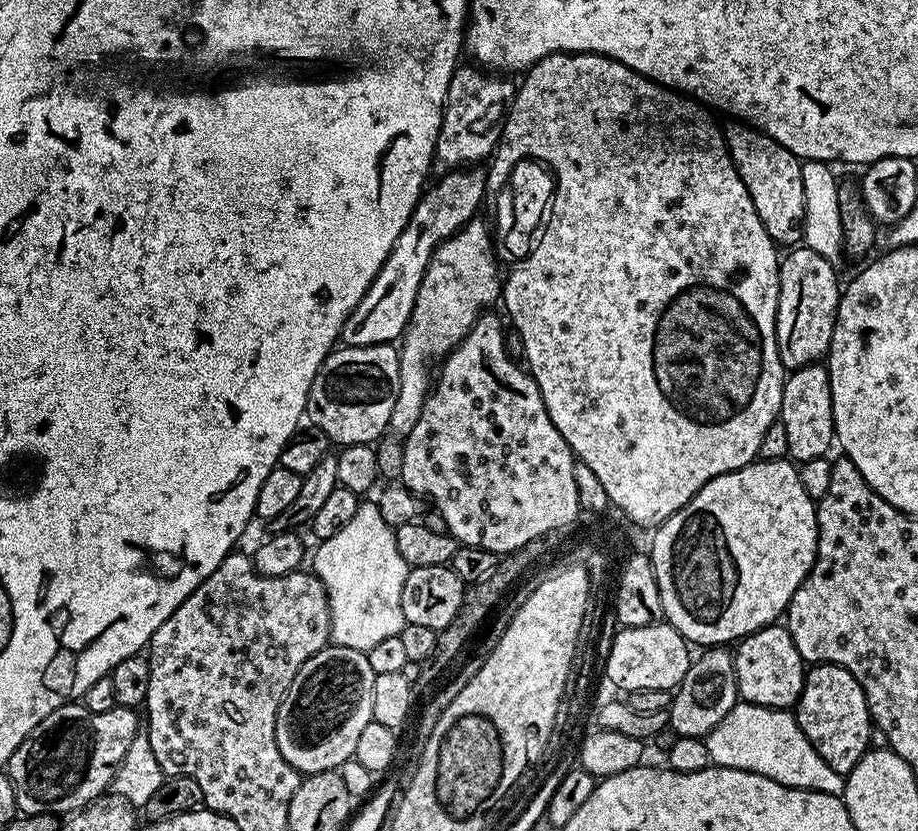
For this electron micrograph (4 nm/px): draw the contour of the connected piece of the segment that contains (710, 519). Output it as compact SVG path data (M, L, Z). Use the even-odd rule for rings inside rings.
M757 458L738 470L727 472L710 482L706 482L706 486L702 486L702 490L698 490L698 494L694 494L694 498L690 498L690 502L686 502L686 506L682 506L670 518L666 518L663 524L651 533L651 536L652 552L650 551L650 559L654 578L658 582L658 594L662 598L664 620L673 624L682 633L685 640L693 645L728 646L743 637L749 636L751 632L757 632L760 628L766 628L773 623L777 619L776 615L779 612L781 615L787 609L792 600L792 595L798 590L800 583L808 577L808 571L812 569L812 564L816 560L816 543L818 542L816 504L810 498L810 494L806 494L806 490L802 490L800 473L797 465L791 459L762 460Z

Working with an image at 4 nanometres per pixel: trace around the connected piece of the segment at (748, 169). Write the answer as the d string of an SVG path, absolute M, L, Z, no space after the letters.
M729 119L722 131L728 152L732 155L734 166L750 194L750 202L754 202L754 210L758 210L758 218L762 218L762 226L770 234L777 245L796 246L801 243L804 227L804 211L806 193L802 191L802 161L784 144L774 142L760 128L745 124L742 120Z

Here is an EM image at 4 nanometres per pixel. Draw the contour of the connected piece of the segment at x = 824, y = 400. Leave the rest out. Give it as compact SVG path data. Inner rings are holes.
M823 363L797 368L785 379L778 422L786 430L786 439L790 441L788 456L793 461L803 462L829 455L828 447L833 447L836 427L832 413L830 378Z

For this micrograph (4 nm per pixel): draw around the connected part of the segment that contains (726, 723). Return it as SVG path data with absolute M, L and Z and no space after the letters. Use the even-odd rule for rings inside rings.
M738 702L703 741L715 767L746 770L762 774L782 786L808 788L831 796L840 796L844 791L845 777L826 766L826 758L810 746L810 738L802 734L802 726L798 726L795 715L783 708Z

